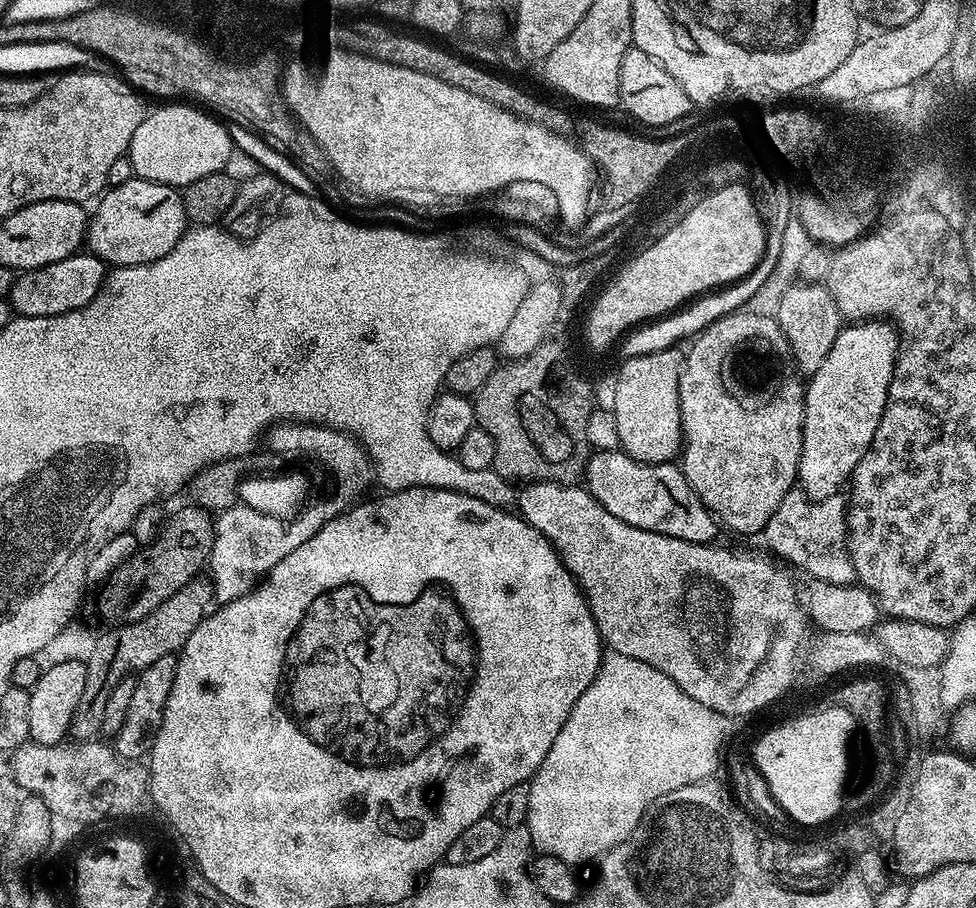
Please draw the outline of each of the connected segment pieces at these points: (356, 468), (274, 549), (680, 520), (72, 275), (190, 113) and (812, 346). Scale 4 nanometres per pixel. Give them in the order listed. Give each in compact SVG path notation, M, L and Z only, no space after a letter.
M285 422L283 424L273 424L266 432L266 444L269 449L279 454L286 452L297 452L300 456L313 456L316 460L321 460L330 471L336 472L336 476L340 481L336 484L336 496L340 500L355 501L360 491L367 486L368 483L373 483L374 469L372 461L368 459L367 452L364 451L364 445L356 439L355 436L340 431L339 428L325 428L323 424L302 424L299 422Z
M340 500L311 504L302 507L291 519L259 513L241 502L215 517L214 542L208 555L206 572L212 581L217 605L230 604L252 591L270 570L274 570L274 566L278 566L278 562L282 562L282 558L286 558L286 554L298 550L302 542L310 542L310 538L314 538L322 526L326 526L346 508L346 504Z
M623 450L615 451L593 451L588 457L588 466L582 477L590 495L602 506L606 506L606 510L610 510L610 514L614 514L614 518L626 522L626 526L634 526L638 530L650 530L670 538L682 538L686 542L712 544L715 541L716 528L718 529L716 517L700 501L700 496L694 494L683 471L675 463L640 464L634 458L626 455Z
M77 254L62 258L50 266L31 268L17 275L10 303L16 316L57 316L86 306L100 293L106 279L106 265L91 254Z
M164 104L153 112L151 109L142 118L142 126L134 130L126 154L139 179L169 184L180 190L198 182L198 178L206 178L206 174L225 171L234 149L231 134L215 120L215 115L207 116L203 107L188 104Z
M792 282L780 296L780 305L774 311L775 320L788 339L788 351L796 361L799 371L811 374L822 362L826 362L826 354L830 354L830 346L834 346L834 338L838 338L842 327L842 317L834 298L822 283Z

